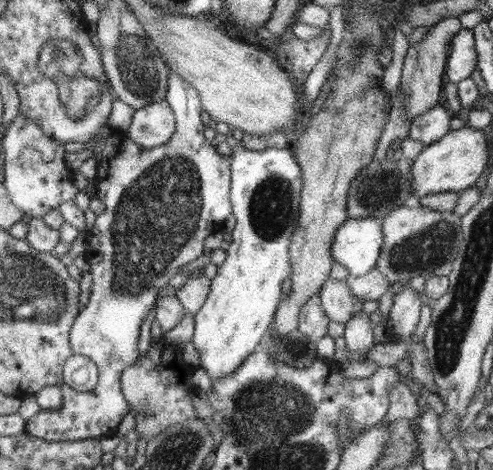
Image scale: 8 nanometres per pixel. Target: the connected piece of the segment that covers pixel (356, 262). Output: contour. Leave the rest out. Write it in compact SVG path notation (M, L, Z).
M348 218L337 228L331 257L345 266L352 276L364 276L376 266L382 244L381 220Z

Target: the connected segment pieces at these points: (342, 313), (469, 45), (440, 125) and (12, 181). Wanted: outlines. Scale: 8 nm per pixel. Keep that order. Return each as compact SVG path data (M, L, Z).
M328 278L322 285L318 296L321 298L321 307L326 316L337 323L346 323L356 312L357 303L354 302L352 291L346 280L336 281Z
M462 27L451 39L450 54L445 68L448 80L459 83L470 77L476 68L476 55L473 29Z
M442 105L433 106L413 118L408 138L421 142L423 146L432 144L450 132L451 118Z
M18 114L6 128L3 134L2 150L4 151L4 172L3 185L6 187L13 203L22 210L23 214L30 219L34 217L42 218L47 212L57 210L58 205L73 201L79 193L74 185L74 172L72 172L64 160L64 144L48 137L37 124Z

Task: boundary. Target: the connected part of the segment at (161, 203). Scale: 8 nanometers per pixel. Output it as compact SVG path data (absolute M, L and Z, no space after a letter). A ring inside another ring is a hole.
M170 68L167 81L165 101L175 116L175 132L166 144L154 149L140 148L124 133L111 131L92 150L97 164L95 196L105 207L87 231L85 256L92 276L92 293L70 329L69 346L73 354L94 362L99 373L97 386L92 391L79 392L61 383L62 406L58 410L42 409L40 414L28 419L25 430L29 436L60 442L116 434L122 418L130 412L128 401L122 395L122 372L140 360L138 344L141 324L156 304L158 291L168 286L170 278L183 272L189 262L203 255L206 237L220 231L224 220L232 214L229 197L231 162L229 157L218 153L204 136L206 126L200 119L203 108L199 92Z

